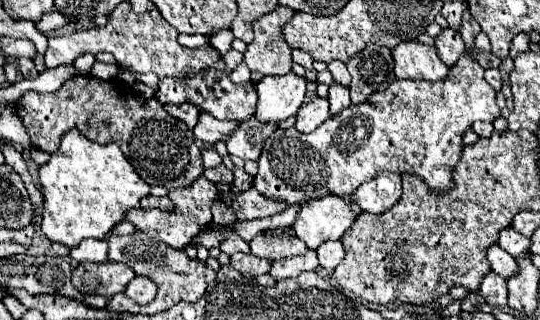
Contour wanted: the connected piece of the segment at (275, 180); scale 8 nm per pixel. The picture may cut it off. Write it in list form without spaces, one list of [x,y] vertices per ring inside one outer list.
[[[472,50],[464,52],[460,56],[460,60],[450,68],[446,80],[442,82],[420,82],[420,80],[394,80],[386,90],[382,92],[376,92],[376,94],[370,94],[362,104],[352,104],[348,106],[346,110],[342,110],[340,114],[332,116],[330,120],[324,122],[324,126],[318,126],[312,134],[300,134],[296,128],[288,128],[288,130],[276,130],[266,142],[264,142],[264,148],[262,148],[262,156],[258,160],[260,168],[258,168],[258,174],[256,174],[256,180],[254,180],[254,186],[266,194],[268,198],[280,198],[288,204],[296,204],[296,202],[302,202],[304,198],[322,198],[322,196],[328,196],[328,194],[336,194],[336,196],[342,196],[342,198],[348,198],[362,182],[366,180],[372,180],[378,172],[382,170],[388,170],[388,172],[414,172],[414,174],[420,174],[428,186],[436,192],[444,192],[452,186],[452,178],[450,178],[450,172],[452,168],[456,166],[458,158],[460,158],[460,150],[462,150],[462,134],[476,122],[476,120],[488,120],[488,122],[494,122],[496,118],[500,118],[500,108],[496,104],[496,90],[492,90],[492,86],[484,80],[484,68],[476,62],[476,54]]]

